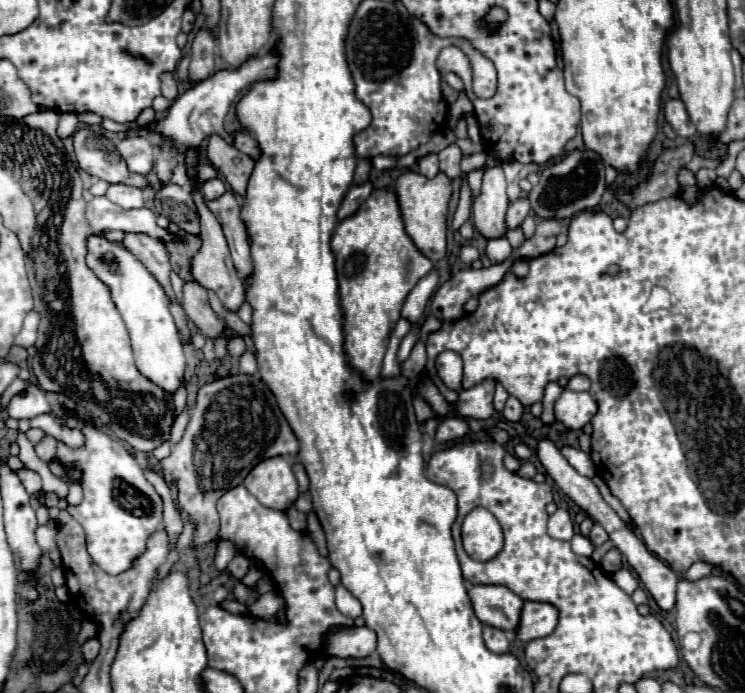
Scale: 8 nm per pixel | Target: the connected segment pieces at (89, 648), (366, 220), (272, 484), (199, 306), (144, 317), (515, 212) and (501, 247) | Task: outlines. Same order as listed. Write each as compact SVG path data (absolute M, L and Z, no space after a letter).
M90 639L90 641L86 641L86 643L82 645L82 657L86 659L86 663L92 663L92 661L96 659L98 649L100 649L98 639Z
M374 189L358 211L342 219L332 235L340 301L344 307L346 353L364 379L378 379L390 333L400 319L404 299L434 265L420 253L404 229L398 197L392 189Z
M286 457L264 459L244 479L244 487L264 505L276 511L288 511L298 499L298 481L292 463Z
M196 281L184 283L184 311L202 331L202 335L218 337L224 329L224 321L208 305L208 291Z
M92 233L86 239L86 247L88 247L86 265L110 289L112 301L128 327L138 371L144 377L152 379L156 385L174 393L180 385L180 379L184 377L186 363L184 363L180 333L170 313L170 295L164 291L158 279L142 265L142 261L138 261L120 243L112 243Z
M520 197L516 201L512 201L508 205L508 211L506 211L506 225L510 229L516 229L522 225L524 217L530 213L530 199L528 197Z
M488 243L488 247L486 247L486 253L492 263L504 261L510 255L510 251L512 251L510 243Z

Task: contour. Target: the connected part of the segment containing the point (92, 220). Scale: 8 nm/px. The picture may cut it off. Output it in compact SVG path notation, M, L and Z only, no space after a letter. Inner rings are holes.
M92 197L88 201L86 219L96 233L100 233L104 229L120 229L120 231L132 231L132 233L146 233L160 241L174 239L172 233L168 233L166 229L156 225L154 211L150 211L146 207L122 209L122 207L116 207L106 197Z

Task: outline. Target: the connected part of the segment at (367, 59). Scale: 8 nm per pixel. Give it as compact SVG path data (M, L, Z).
M362 1L362 15L358 19L358 11L356 11L346 43L348 65L356 83L356 97L372 111L374 117L368 129L364 129L354 139L356 155L358 157L406 155L408 151L426 143L432 133L436 133L446 125L446 101L442 99L442 91L440 91L442 77L436 67L436 57L442 47L456 45L458 39L442 39L438 35L432 35L432 31L420 19L412 15L404 15L400 13L400 9L392 11L390 15L390 5L384 7L382 1L378 1L380 5L374 3L376 1Z

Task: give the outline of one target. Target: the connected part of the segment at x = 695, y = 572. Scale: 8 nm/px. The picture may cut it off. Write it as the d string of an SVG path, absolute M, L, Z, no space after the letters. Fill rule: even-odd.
M698 561L694 563L684 575L688 575L688 579L700 579L704 575L712 575L714 573L714 567L710 563L704 563L704 561Z

